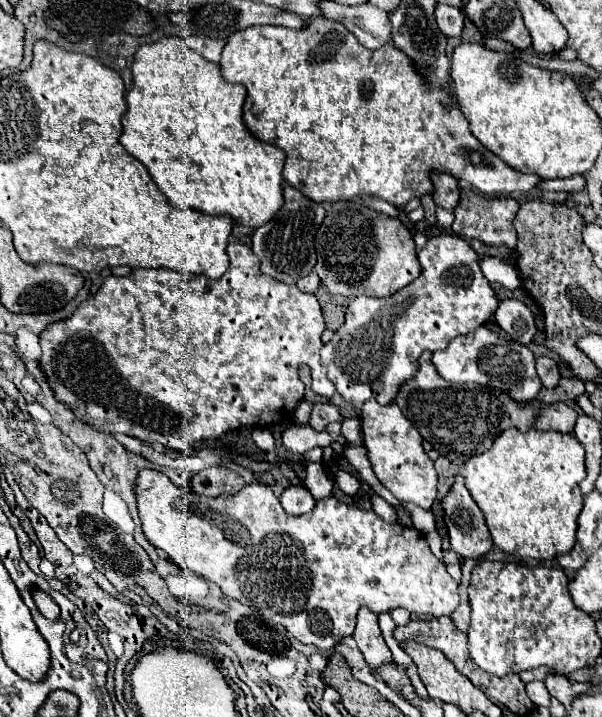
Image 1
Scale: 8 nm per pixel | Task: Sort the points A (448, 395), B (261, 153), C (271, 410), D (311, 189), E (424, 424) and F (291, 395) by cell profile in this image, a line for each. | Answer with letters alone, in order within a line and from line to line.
A E
B
C F
D

